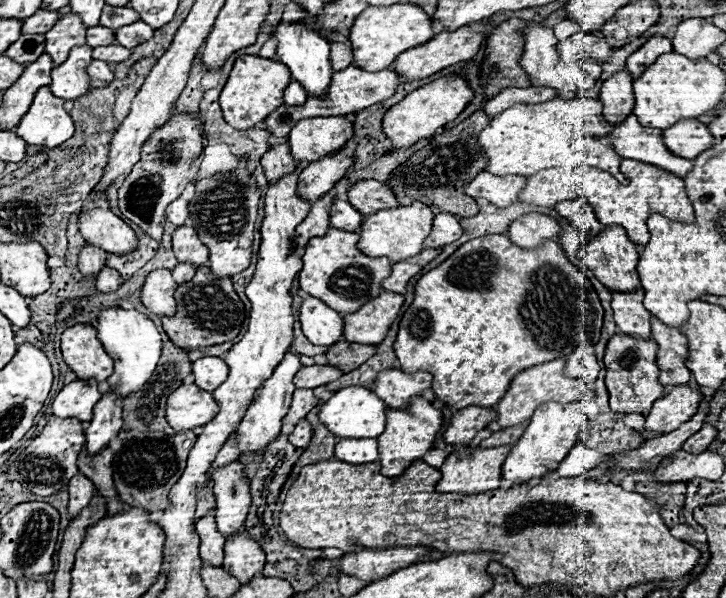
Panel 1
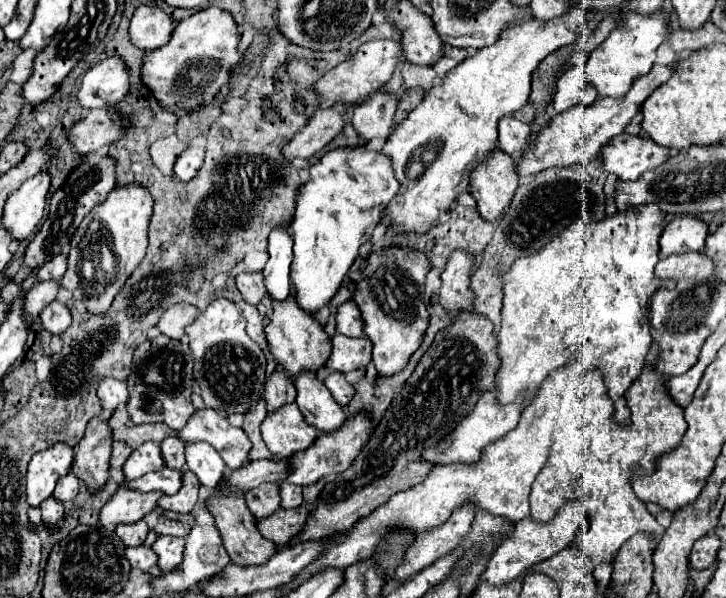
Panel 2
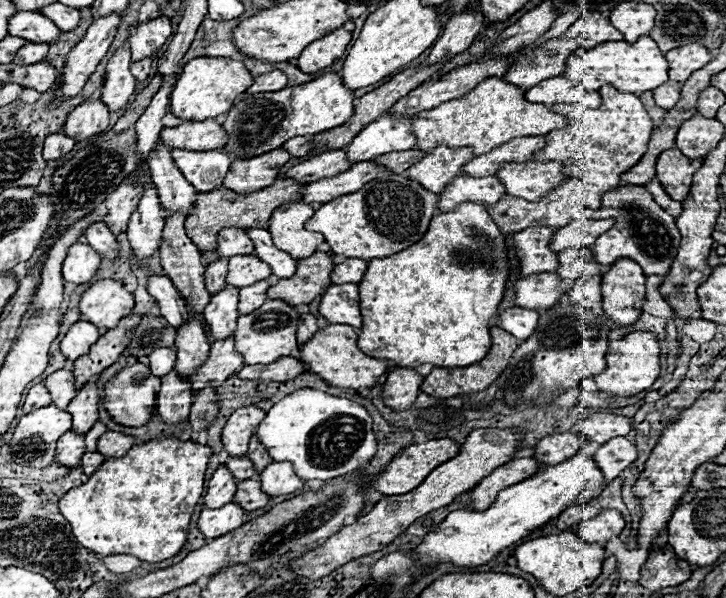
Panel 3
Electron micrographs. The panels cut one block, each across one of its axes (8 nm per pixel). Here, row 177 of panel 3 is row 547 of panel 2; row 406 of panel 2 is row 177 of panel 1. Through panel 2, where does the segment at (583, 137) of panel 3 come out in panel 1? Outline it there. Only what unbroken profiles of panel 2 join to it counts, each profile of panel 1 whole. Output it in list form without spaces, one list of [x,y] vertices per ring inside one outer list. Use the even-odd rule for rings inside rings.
[[[622,160],[622,172],[630,180],[628,186],[618,184],[616,178],[598,168],[586,168],[582,172],[582,196],[588,198],[598,220],[604,226],[622,226],[632,242],[644,246],[650,240],[646,228],[646,220],[650,214],[662,214],[684,224],[694,220],[694,208],[686,196],[684,180],[680,176],[674,176],[672,172],[662,172],[662,168],[654,168],[650,164],[638,164],[634,160]]]

